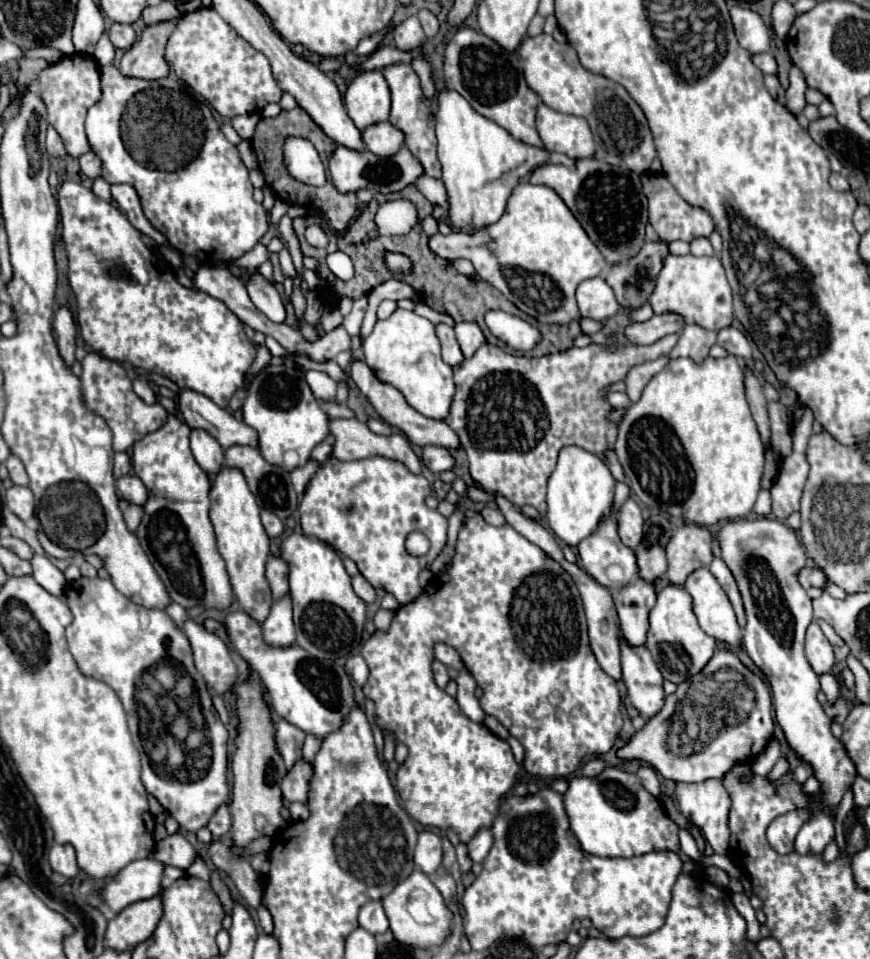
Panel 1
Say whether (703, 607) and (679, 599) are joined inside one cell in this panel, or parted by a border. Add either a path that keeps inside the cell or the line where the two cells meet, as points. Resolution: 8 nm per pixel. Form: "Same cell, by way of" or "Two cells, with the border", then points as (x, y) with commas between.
Two cells, with the border (684, 586), (684, 589), (690, 594), (692, 609), (700, 627), (710, 637), (714, 637), (719, 644)

